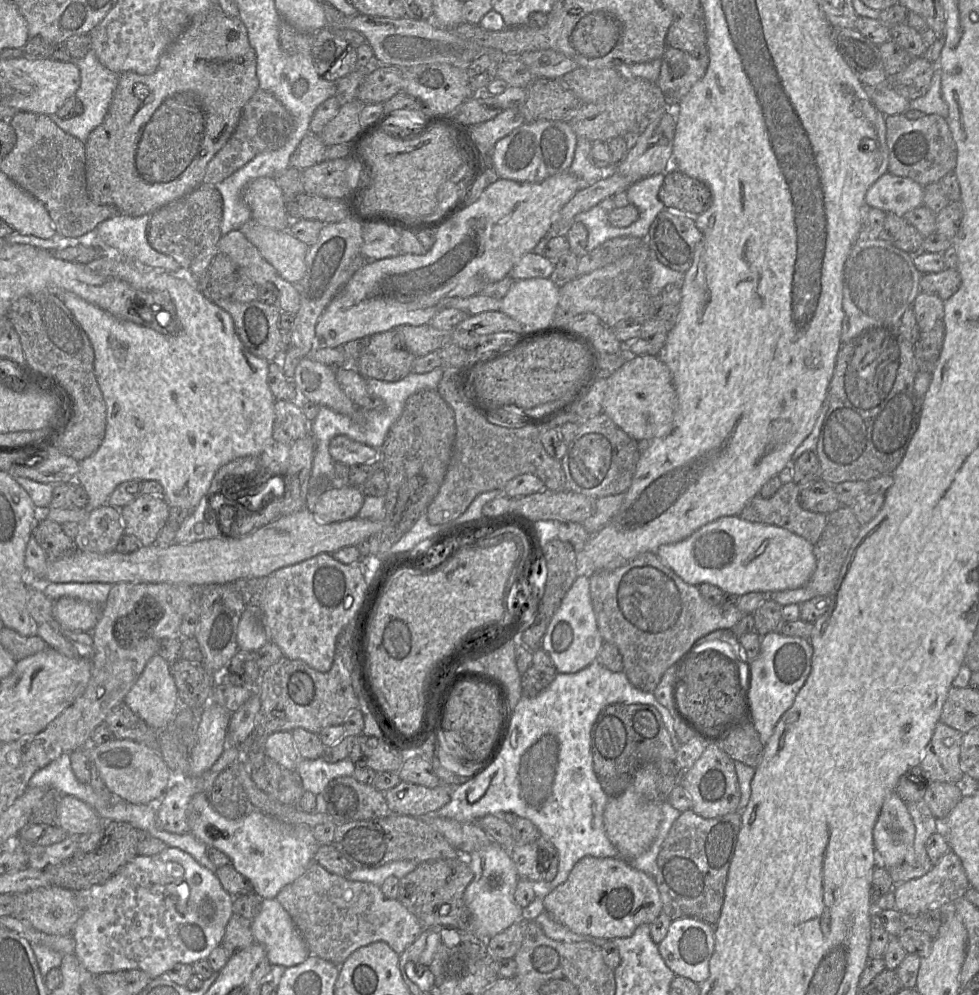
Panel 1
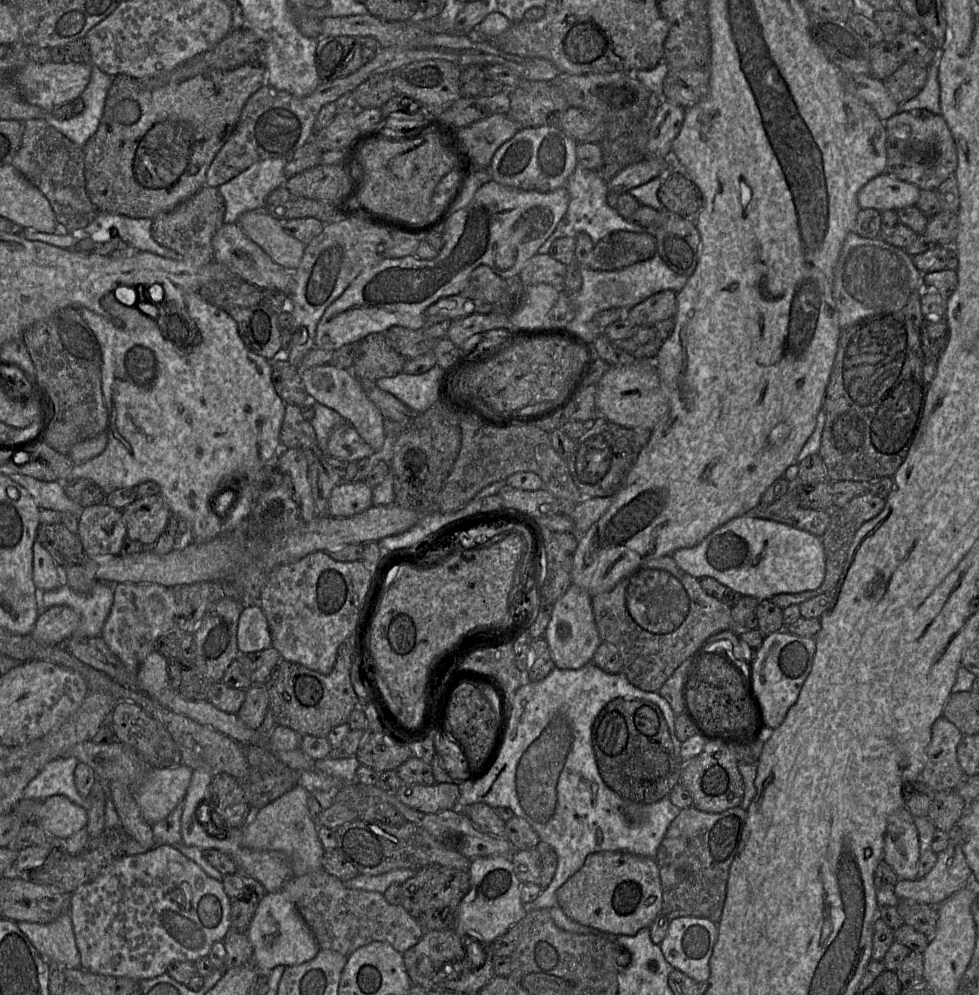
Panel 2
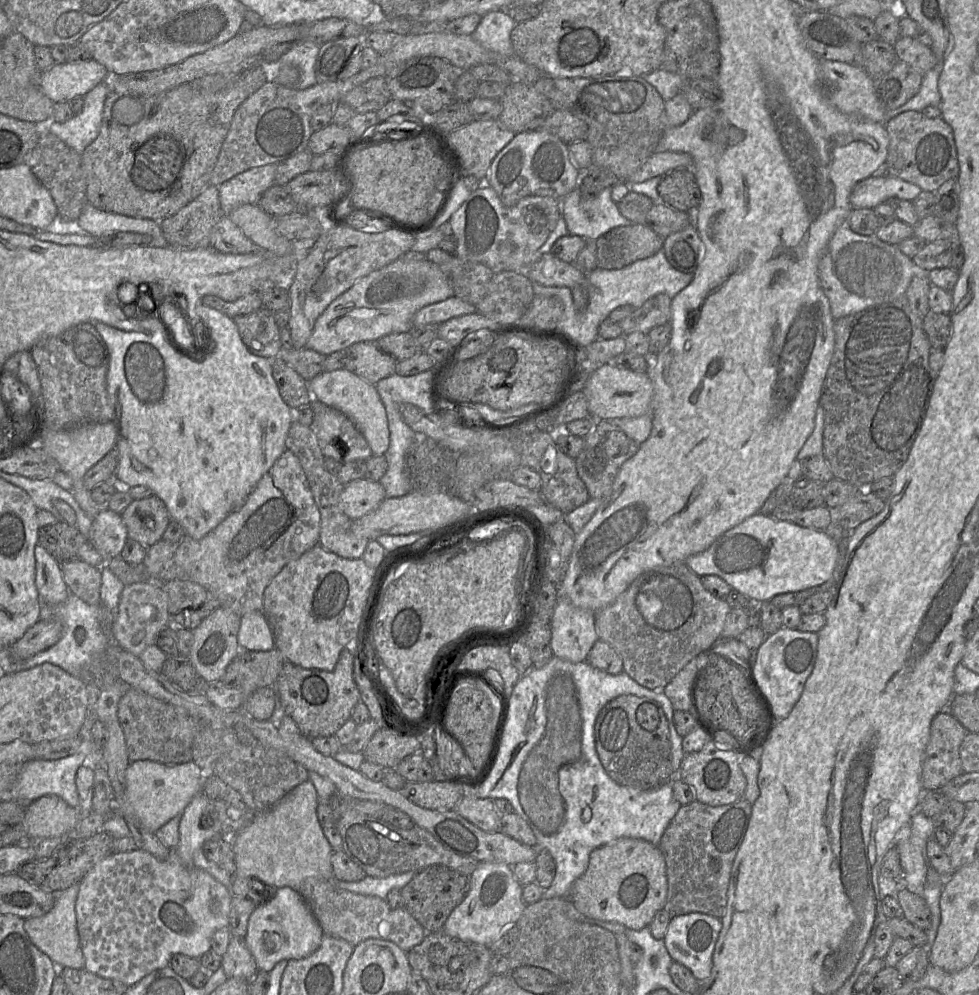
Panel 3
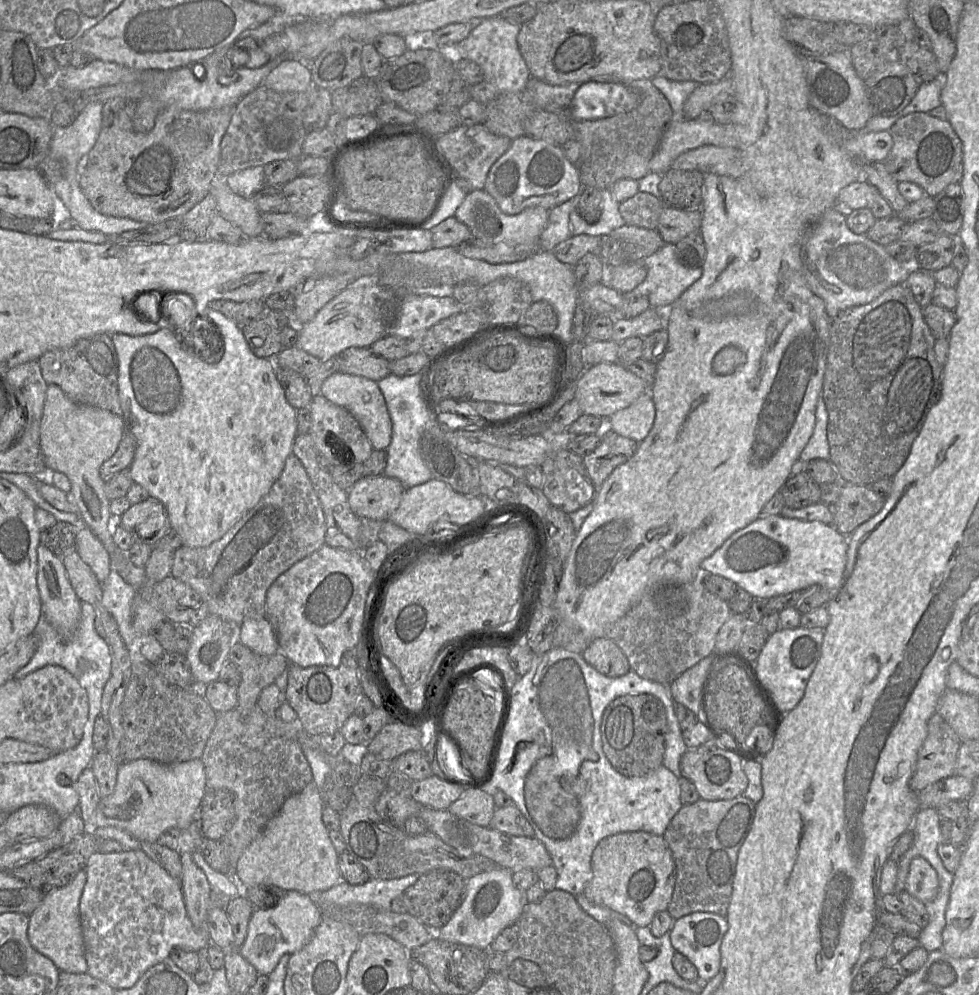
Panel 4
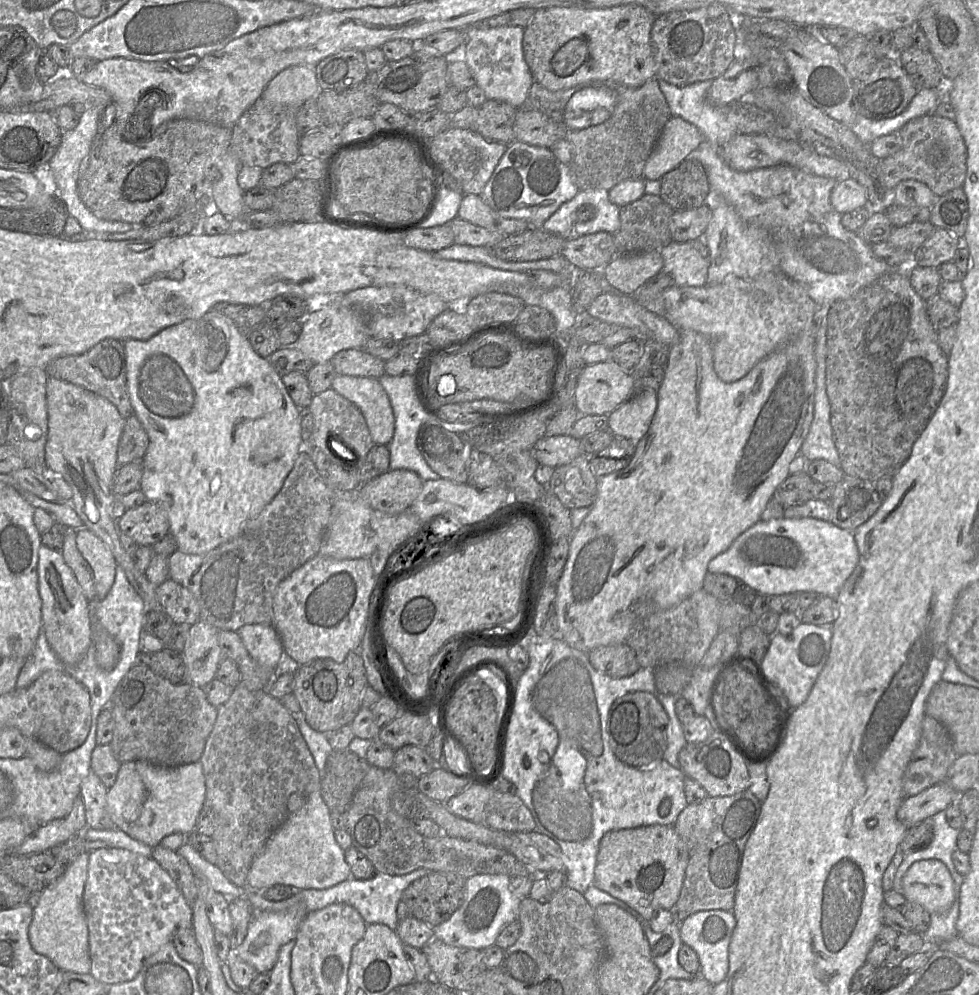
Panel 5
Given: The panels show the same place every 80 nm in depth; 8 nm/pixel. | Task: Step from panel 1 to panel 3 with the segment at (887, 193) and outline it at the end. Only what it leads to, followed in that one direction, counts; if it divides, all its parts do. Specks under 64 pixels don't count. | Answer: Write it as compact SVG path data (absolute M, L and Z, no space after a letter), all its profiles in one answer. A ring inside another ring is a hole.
M885 168L879 175L872 175L854 186L849 198L853 209L873 209L891 198L912 202L922 191L913 183L884 173Z

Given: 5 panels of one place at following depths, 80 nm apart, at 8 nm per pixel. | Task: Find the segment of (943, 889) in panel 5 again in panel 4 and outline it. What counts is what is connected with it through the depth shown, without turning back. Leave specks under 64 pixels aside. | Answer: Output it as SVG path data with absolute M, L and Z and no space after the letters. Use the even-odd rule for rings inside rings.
M918 856L912 859L905 880L905 890L924 904L937 895L938 875L925 858Z

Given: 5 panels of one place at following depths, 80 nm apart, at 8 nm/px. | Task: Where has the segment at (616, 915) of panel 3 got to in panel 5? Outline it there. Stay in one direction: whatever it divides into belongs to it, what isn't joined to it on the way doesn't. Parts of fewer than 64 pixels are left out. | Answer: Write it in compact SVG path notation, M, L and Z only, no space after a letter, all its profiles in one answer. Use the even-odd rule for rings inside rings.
M656 824L611 830L600 839L592 885L625 902L648 922L657 910L673 911L688 858L686 845L673 826Z

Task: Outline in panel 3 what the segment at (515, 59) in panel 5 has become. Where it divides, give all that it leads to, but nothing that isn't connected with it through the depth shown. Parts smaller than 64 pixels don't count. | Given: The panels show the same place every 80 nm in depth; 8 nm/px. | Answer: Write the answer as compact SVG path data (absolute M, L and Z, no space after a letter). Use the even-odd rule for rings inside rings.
M507 9L493 10L482 16L472 35L487 49L511 57L515 52L510 35L516 24Z

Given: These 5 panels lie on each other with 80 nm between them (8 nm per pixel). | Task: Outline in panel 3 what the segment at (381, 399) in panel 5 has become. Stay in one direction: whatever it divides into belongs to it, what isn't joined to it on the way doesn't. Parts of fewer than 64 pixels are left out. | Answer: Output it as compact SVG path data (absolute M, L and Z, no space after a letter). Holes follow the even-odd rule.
M347 369L322 371L308 381L308 387L316 402L336 409L353 421L366 439L372 454L382 456L389 447L389 429L385 407L375 388Z

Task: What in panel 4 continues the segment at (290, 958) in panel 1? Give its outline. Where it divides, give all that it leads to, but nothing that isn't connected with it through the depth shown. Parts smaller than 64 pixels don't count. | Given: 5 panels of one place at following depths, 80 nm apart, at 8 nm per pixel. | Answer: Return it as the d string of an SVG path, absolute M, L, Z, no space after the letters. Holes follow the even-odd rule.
M286 891L272 907L256 908L250 917L247 936L237 948L258 974L269 975L284 954L292 954L302 949L312 938L322 920L322 911L315 897L298 891Z

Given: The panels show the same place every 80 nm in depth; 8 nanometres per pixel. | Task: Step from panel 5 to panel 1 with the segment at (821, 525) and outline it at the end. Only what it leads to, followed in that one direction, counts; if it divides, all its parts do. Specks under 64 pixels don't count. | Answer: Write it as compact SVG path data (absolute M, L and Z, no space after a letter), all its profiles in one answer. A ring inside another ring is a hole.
M740 515L723 516L705 524L686 539L660 546L656 555L684 582L699 586L708 583L721 589L723 593L742 596L750 592L766 595L804 586L816 569L813 544L803 537L784 528L744 520Z

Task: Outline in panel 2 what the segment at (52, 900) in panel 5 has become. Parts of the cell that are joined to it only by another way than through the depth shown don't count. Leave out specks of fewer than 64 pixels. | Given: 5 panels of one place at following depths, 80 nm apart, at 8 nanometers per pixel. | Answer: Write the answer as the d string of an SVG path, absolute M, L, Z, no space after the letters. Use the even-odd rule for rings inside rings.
M69 911L47 924L22 921L17 925L50 963L62 968L80 968L80 954Z

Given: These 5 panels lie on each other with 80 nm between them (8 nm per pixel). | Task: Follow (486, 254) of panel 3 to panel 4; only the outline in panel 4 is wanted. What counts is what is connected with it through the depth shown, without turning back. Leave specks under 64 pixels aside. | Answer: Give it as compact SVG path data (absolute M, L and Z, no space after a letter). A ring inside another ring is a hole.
M479 189L466 195L454 217L469 228L472 234L472 243L477 246L490 246L499 242L522 243L526 240L539 240L547 225L549 210L535 206L526 208L518 214L508 215L501 211L489 193L484 189Z

